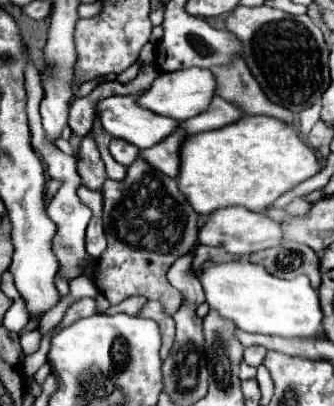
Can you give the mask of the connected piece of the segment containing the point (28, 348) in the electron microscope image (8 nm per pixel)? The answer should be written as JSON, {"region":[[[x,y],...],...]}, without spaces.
{"region":[[[35,329],[35,331],[29,331],[29,333],[23,333],[19,337],[19,343],[21,343],[21,349],[23,349],[23,355],[31,355],[39,349],[39,341],[41,341],[41,333]]]}

